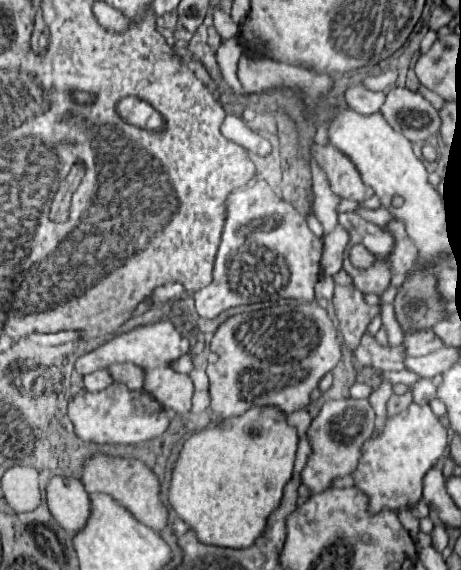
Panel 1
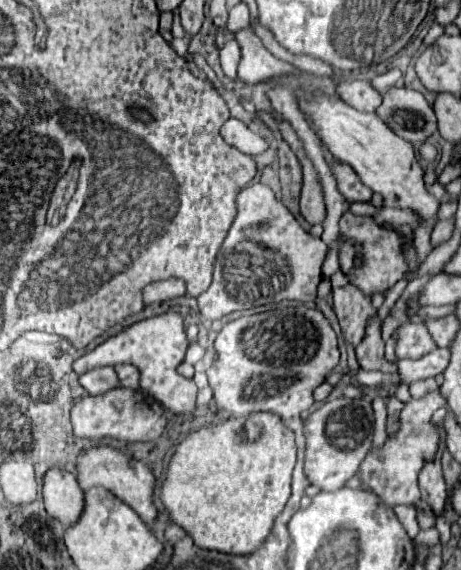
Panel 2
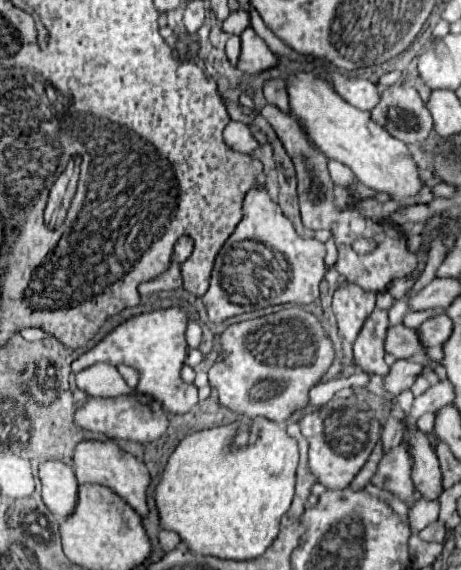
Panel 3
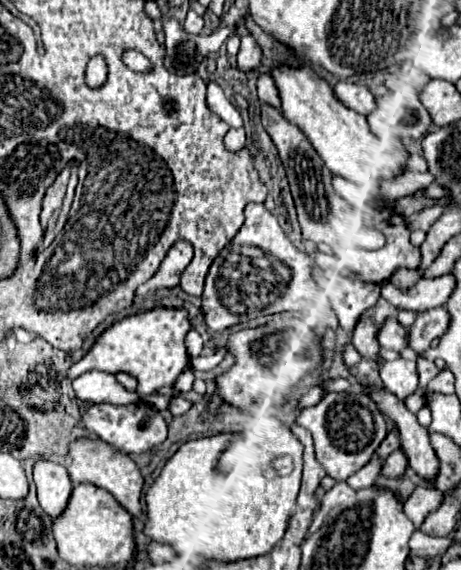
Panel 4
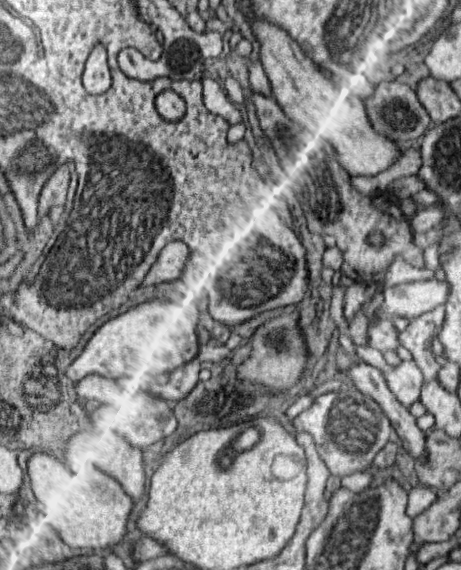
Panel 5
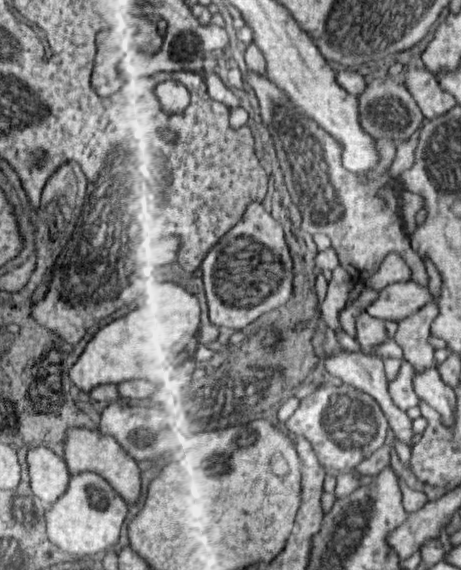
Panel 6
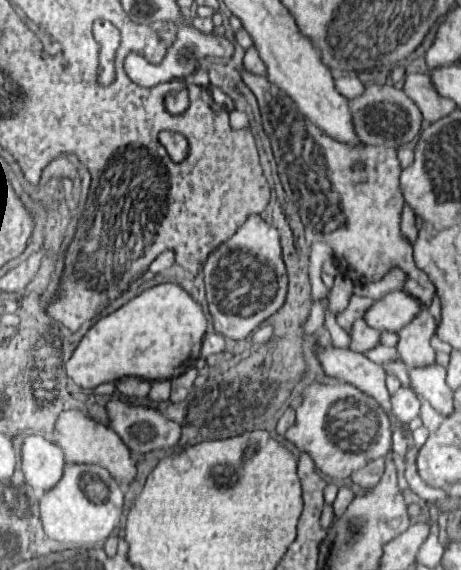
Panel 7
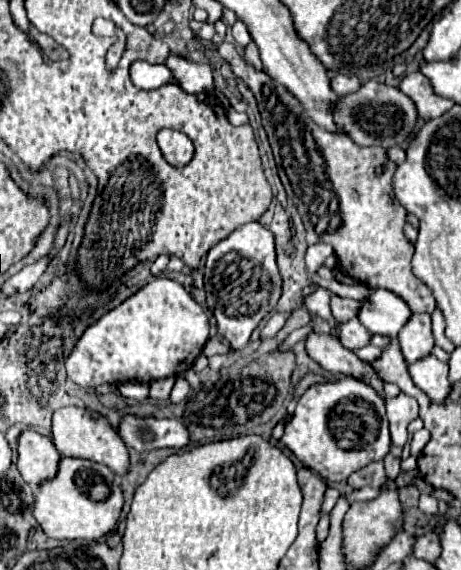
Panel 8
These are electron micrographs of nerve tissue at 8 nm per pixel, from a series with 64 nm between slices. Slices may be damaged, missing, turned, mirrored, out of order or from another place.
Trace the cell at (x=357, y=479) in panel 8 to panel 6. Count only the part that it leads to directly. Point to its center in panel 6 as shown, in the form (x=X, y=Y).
(x=372, y=467)

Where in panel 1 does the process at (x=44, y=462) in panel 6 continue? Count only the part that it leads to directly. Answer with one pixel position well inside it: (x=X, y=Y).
(x=68, y=502)

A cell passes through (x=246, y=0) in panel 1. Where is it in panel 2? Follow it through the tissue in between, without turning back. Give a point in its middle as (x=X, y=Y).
(x=239, y=18)

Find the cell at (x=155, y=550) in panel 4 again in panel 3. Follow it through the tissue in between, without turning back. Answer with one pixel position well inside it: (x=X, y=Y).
(x=168, y=541)

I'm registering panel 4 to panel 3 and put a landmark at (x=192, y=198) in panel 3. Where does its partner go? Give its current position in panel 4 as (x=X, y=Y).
(x=190, y=204)

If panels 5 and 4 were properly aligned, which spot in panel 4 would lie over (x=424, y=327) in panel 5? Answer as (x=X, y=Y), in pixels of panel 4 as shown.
(x=423, y=326)

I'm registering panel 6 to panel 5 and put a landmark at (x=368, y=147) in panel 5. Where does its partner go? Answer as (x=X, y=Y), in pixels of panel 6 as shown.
(x=364, y=146)

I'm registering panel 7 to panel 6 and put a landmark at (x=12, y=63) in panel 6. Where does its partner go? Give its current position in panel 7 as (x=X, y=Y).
(x=11, y=57)

